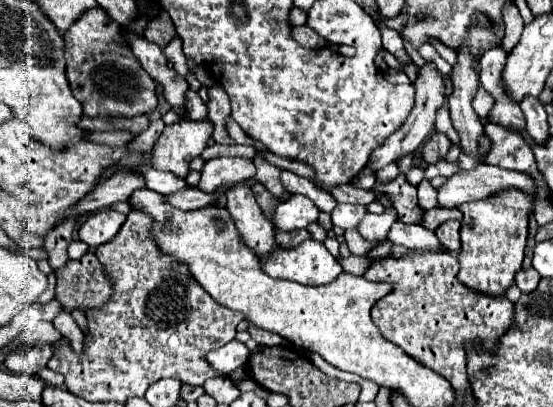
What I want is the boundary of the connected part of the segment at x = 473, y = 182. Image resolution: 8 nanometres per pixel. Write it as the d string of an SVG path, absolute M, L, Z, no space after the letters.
M479 164L473 170L463 170L461 174L453 174L437 190L437 200L439 206L455 208L463 202L485 200L501 190L521 190L533 198L533 204L537 200L537 186L529 174L489 164L485 166Z

